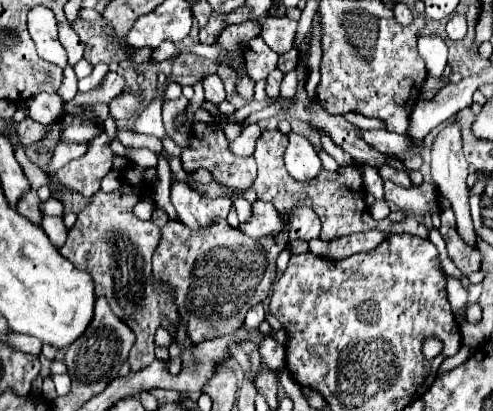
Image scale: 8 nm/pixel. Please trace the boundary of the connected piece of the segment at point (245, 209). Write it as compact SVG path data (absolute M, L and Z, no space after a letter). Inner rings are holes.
M236 198L236 200L234 200L234 208L236 208L238 220L240 220L242 224L250 220L250 216L252 216L252 204L250 204L246 198Z

